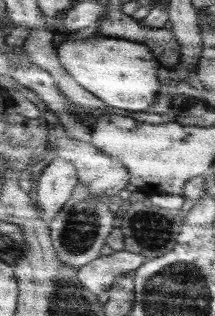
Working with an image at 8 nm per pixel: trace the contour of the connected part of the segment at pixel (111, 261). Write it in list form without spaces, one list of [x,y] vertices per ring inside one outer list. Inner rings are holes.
[[[125,250],[112,251],[107,256],[100,254],[77,269],[77,282],[91,294],[98,295],[109,290],[111,282],[119,276],[132,273],[145,261],[145,256]]]

